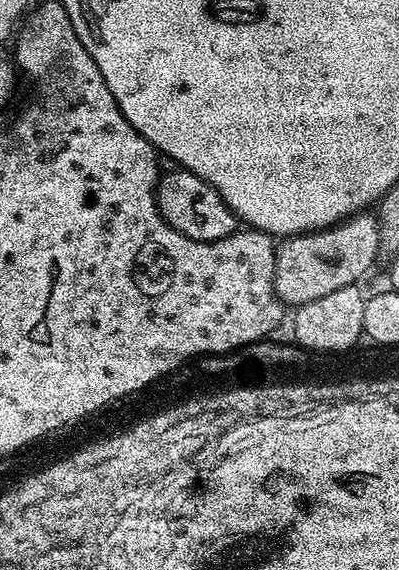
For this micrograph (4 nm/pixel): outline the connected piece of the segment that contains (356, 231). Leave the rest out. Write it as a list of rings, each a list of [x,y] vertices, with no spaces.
[[[366,211],[355,213],[327,229],[298,233],[277,242],[274,250],[274,290],[283,306],[312,303],[312,299],[320,299],[332,291],[340,291],[340,287],[361,282],[361,277],[373,267],[374,259],[379,256],[378,218],[370,215]]]

